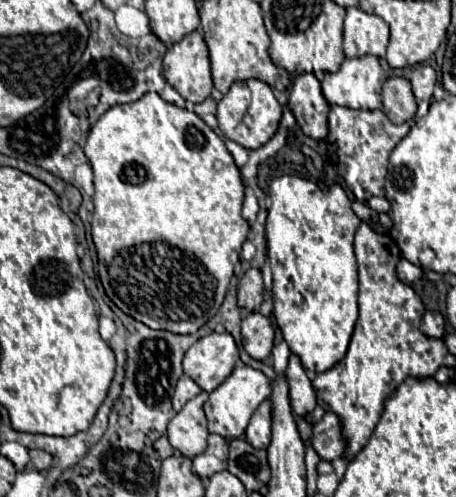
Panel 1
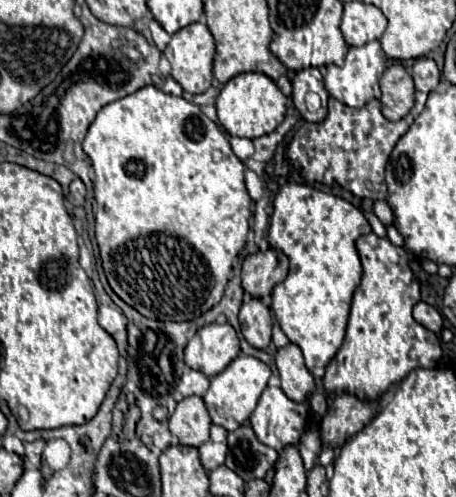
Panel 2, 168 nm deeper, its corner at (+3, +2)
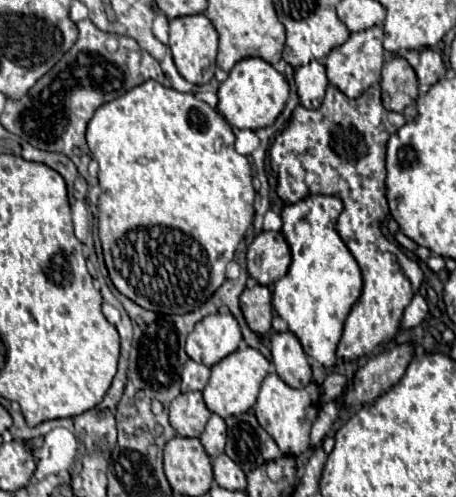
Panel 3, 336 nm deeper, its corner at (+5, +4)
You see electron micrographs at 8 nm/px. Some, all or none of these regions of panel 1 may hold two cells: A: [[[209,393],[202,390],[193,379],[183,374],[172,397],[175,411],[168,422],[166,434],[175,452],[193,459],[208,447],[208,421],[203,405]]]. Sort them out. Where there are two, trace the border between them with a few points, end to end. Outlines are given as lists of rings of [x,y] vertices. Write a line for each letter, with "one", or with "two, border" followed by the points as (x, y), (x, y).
A: two, border (202, 391), (188, 401), (175, 412)

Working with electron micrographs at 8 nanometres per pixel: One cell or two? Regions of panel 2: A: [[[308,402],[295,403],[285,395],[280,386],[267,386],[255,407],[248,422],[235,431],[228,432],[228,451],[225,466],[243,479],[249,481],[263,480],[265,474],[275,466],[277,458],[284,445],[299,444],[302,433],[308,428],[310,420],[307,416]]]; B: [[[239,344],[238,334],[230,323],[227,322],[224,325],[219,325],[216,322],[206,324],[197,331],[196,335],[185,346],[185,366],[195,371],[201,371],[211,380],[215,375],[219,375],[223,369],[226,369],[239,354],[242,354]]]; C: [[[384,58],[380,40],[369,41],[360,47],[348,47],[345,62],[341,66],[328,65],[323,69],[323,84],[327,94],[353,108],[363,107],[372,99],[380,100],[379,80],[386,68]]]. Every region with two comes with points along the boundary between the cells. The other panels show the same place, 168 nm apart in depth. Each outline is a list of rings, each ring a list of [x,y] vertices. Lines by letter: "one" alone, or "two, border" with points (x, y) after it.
A: two, border (248, 423), (254, 435), (261, 442), (278, 451)
B: one
C: one

